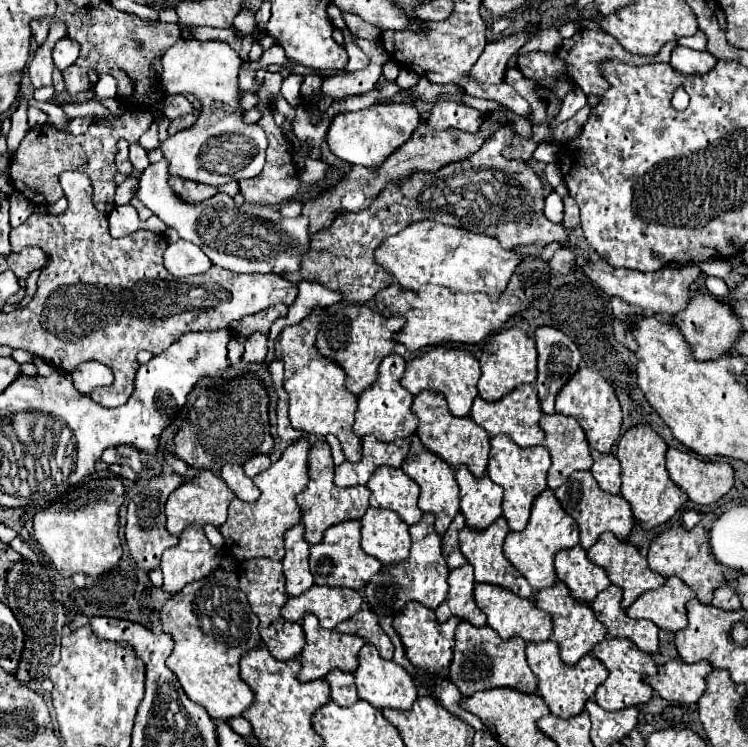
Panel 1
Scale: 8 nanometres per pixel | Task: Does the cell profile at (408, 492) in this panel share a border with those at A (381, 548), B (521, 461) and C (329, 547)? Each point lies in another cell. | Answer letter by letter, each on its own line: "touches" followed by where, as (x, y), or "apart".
A: touches (393, 512)
B: apart
C: apart

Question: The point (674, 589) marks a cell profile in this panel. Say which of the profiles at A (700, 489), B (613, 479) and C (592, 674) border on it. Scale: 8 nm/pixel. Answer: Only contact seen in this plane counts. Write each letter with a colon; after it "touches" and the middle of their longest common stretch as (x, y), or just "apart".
A: apart
B: apart
C: apart

